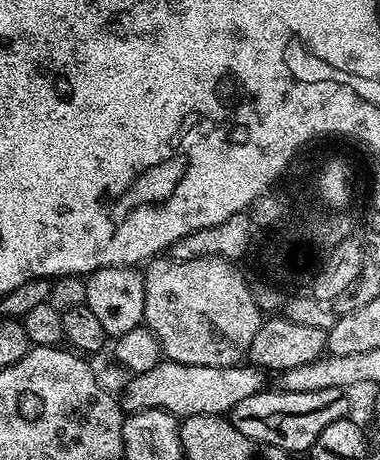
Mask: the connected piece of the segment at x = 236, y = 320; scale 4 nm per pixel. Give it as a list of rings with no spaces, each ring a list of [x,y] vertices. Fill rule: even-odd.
[[[201,257],[200,259],[188,259],[187,261],[176,261],[173,259],[155,259],[145,266],[144,269],[144,325],[149,329],[160,343],[163,358],[167,361],[175,361],[192,367],[228,367],[237,365],[249,354],[252,339],[256,339],[256,331],[260,331],[264,314],[259,309],[251,282],[246,282],[246,277],[237,269],[233,260],[224,257]]]

